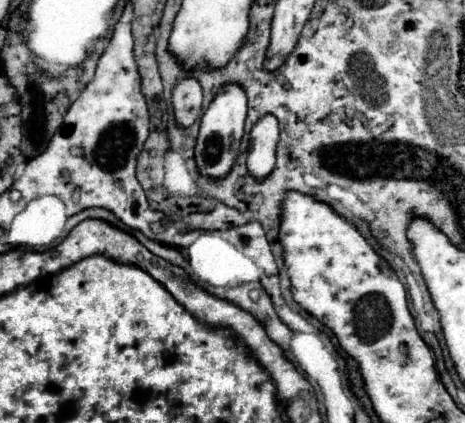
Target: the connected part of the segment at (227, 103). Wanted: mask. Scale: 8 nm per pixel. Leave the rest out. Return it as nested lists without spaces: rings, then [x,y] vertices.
[[[228,84],[224,88],[224,92],[220,92],[212,104],[208,106],[208,110],[204,112],[202,120],[200,120],[200,134],[196,140],[196,152],[194,152],[194,160],[198,166],[198,172],[202,176],[208,176],[212,180],[220,180],[224,176],[228,176],[228,172],[232,170],[236,156],[238,156],[238,146],[240,146],[240,138],[244,134],[244,120],[246,120],[246,96],[244,90],[238,84]]]

